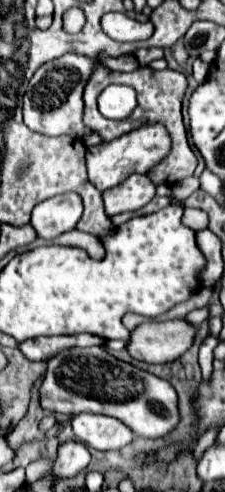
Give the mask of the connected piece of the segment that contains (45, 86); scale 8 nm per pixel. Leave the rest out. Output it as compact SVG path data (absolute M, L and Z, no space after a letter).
M104 52L97 58L80 54L65 54L43 64L31 78L27 92L23 96L23 122L27 128L45 134L45 136L73 136L81 138L85 134L83 126L83 88L94 71L95 64L101 62L108 69L118 72L131 72L139 68L139 62L134 55L108 57Z

